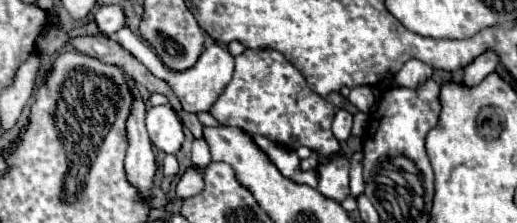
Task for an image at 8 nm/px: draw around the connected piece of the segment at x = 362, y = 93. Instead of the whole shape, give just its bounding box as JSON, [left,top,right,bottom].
[348,86,376,114]

